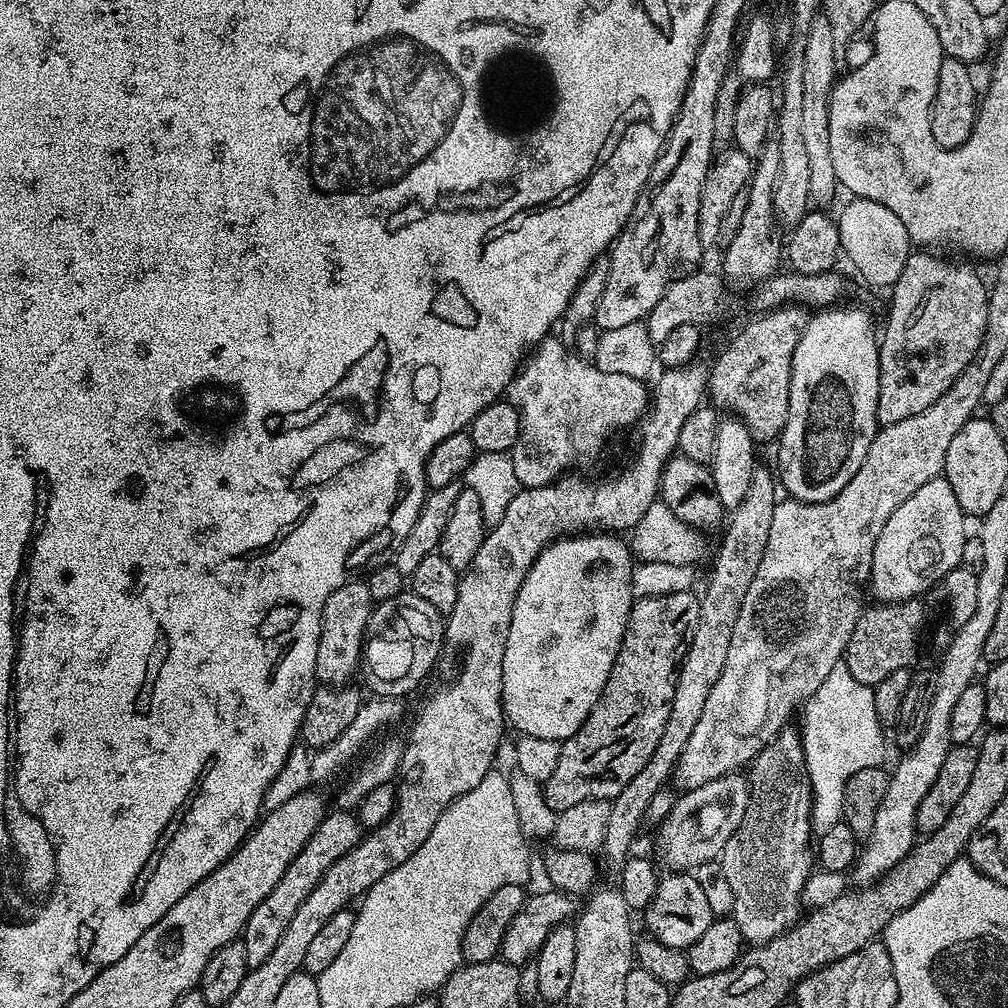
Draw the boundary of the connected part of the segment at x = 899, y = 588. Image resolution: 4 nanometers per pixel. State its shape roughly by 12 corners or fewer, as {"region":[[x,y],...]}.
{"region":[[931,480],[886,518],[875,599],[923,597],[961,567],[964,511]]}

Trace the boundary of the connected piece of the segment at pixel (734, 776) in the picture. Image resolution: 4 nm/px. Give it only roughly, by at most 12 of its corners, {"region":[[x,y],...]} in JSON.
{"region":[[739,771],[681,791],[656,832],[672,872],[717,859],[748,809]]}

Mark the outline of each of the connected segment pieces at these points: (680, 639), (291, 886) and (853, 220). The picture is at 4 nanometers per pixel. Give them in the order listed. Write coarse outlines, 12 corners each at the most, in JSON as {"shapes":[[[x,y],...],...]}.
{"shapes":[[[695,591],[639,598],[594,710],[543,781],[559,814],[650,762]],[[351,811],[325,815],[258,902],[242,939],[249,968],[270,958],[306,894],[360,841]],[[853,197],[836,218],[841,251],[890,288],[912,251],[882,203]]]}

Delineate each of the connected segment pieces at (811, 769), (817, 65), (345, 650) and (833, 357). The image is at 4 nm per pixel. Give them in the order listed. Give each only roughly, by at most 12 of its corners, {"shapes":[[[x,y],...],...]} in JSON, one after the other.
{"shapes":[[[839,660],[802,708],[812,831],[885,762],[873,687]],[[812,19],[802,50],[802,138],[809,201],[838,193],[828,99],[838,79],[830,22]],[[349,579],[322,610],[316,678],[344,686],[362,664],[374,601]],[[864,308],[809,319],[778,480],[807,504],[858,474],[878,425]]]}

